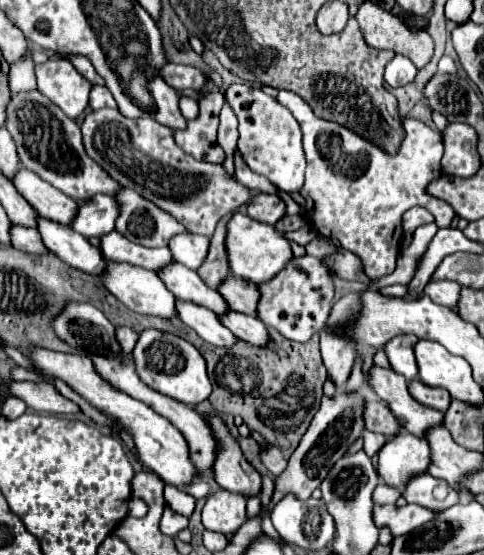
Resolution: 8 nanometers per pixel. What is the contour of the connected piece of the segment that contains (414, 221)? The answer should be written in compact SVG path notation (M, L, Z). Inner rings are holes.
M411 208L403 214L403 230L405 232L415 232L417 226L433 222L433 216L425 208Z

